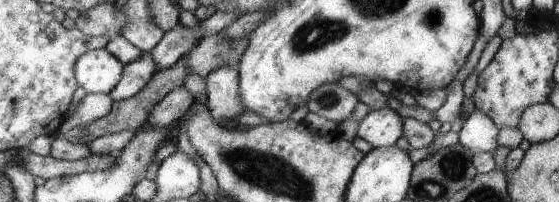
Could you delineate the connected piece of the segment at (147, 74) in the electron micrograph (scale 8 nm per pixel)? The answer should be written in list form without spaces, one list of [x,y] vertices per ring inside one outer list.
[[[142,52],[140,57],[124,65],[121,81],[107,94],[113,100],[122,101],[137,94],[158,71],[150,52]]]

